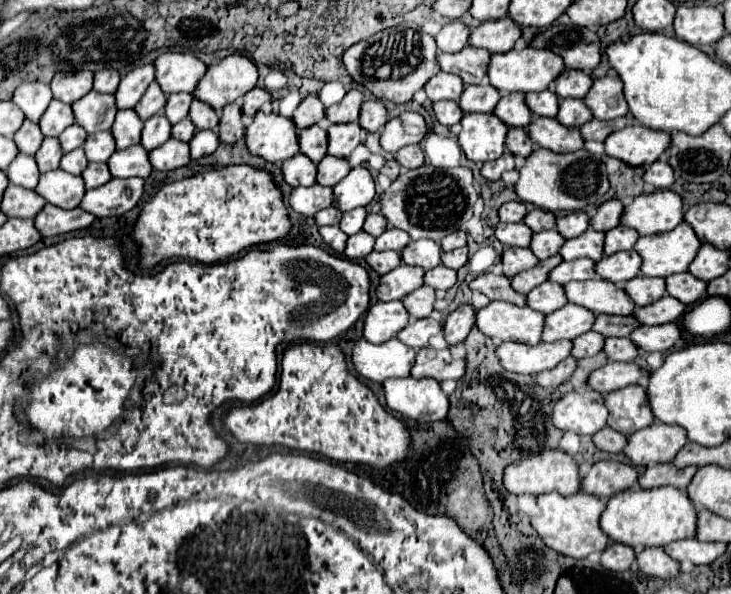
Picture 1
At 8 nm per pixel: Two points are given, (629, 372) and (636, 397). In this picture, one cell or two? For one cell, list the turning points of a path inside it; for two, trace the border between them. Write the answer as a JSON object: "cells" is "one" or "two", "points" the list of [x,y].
{"cells":"two","points":[[603,394],[611,393],[612,391],[617,391],[618,389],[624,389],[624,387],[628,387],[628,385],[636,384]]}

